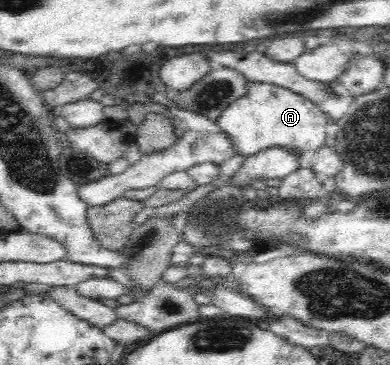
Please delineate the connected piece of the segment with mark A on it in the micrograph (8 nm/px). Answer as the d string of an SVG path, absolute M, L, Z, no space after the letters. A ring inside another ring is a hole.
M248 81L246 88L247 93L228 105L216 120L219 129L233 141L238 154L251 156L276 147L313 153L325 143L328 117L306 97L272 83Z

